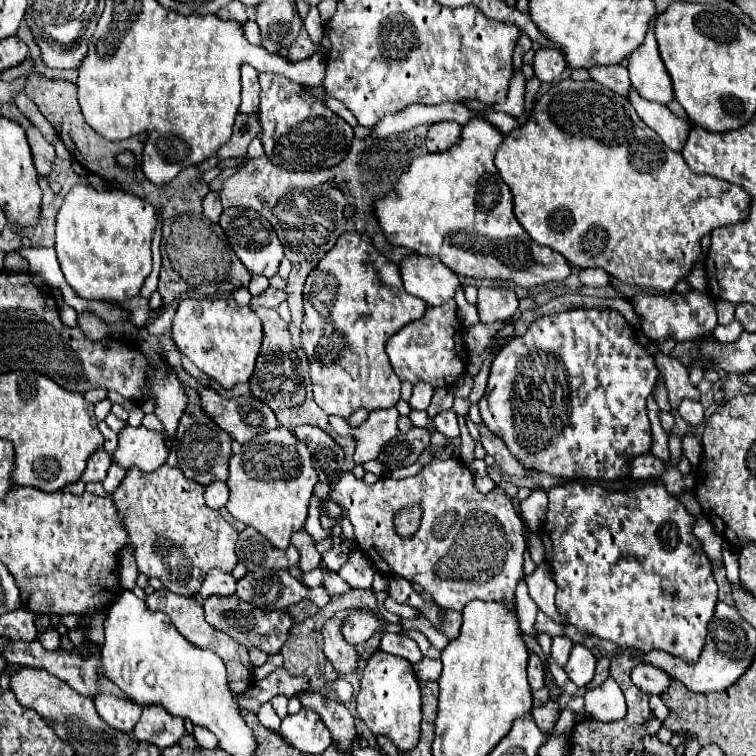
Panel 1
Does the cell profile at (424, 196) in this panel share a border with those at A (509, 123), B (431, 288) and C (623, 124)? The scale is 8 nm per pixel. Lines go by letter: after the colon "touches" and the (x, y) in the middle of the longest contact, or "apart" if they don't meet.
A: touches (492, 124)
B: touches (437, 260)
C: touches (515, 215)

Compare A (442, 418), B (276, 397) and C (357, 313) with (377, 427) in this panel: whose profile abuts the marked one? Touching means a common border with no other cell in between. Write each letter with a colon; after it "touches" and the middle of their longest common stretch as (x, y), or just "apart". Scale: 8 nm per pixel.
A: apart
B: apart
C: touches (382, 409)

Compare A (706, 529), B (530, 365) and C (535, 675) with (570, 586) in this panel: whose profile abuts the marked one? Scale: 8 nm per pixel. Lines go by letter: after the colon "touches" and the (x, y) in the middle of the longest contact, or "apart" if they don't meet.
A: touches (701, 543)
B: touches (587, 481)
C: apart

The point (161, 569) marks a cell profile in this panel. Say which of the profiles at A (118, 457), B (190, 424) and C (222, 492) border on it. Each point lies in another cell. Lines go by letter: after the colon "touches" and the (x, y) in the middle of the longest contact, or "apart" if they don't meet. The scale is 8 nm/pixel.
A: touches (145, 471)
B: touches (187, 477)
C: touches (205, 501)

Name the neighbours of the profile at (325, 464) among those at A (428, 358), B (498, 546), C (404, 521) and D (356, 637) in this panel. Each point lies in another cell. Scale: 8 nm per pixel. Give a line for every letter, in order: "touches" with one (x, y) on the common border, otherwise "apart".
A: apart
B: touches (338, 478)
C: apart
D: apart

